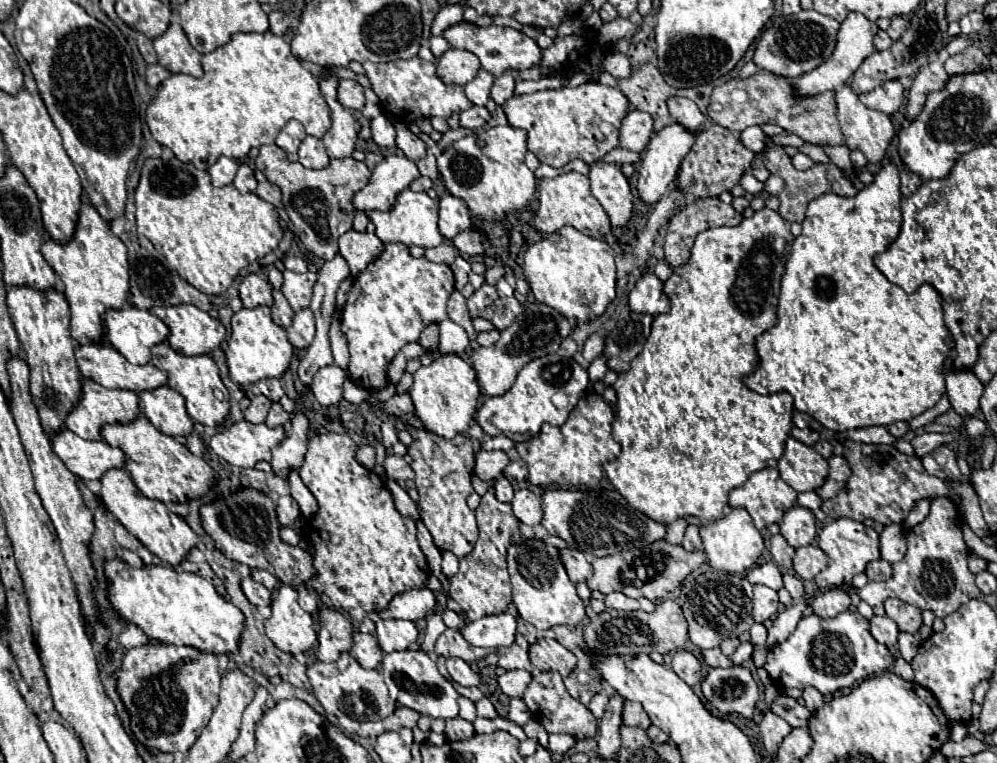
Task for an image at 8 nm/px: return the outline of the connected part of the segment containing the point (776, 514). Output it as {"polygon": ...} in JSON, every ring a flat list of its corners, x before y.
{"polygon":[[763,468,751,474,743,486,729,494,729,506,745,508,759,532,765,532,771,524,779,524,795,500,797,492,783,482,775,468]]}

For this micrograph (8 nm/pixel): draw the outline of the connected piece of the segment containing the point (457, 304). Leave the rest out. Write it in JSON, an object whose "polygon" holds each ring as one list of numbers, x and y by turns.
{"polygon":[[453,292,449,296,449,302,447,302,447,314,449,314,449,320,453,320,455,324,463,326,469,334,471,340,475,340,475,330,471,326,471,316,469,316,469,310,465,306,465,298,461,296,461,292]]}

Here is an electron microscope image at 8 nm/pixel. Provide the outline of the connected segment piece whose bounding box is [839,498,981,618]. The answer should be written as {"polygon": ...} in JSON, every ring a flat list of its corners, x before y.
{"polygon":[[937,498,931,502,929,516,907,532,907,554,901,562,893,564,893,576,885,582,869,582,865,588,839,586,849,594,859,594,869,606,883,606,887,598,899,598,921,610,931,610,935,616,945,618,953,614,961,604,979,598,981,592,973,584,975,574,967,568,969,548,963,542,959,510,949,498]]}

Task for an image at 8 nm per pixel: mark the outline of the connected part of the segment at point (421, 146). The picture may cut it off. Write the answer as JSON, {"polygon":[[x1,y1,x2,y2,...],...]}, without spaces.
{"polygon":[[395,124,397,130,397,148,403,150,403,154,411,160,419,160,425,156,425,142,421,142,419,136,415,136,405,124]]}

